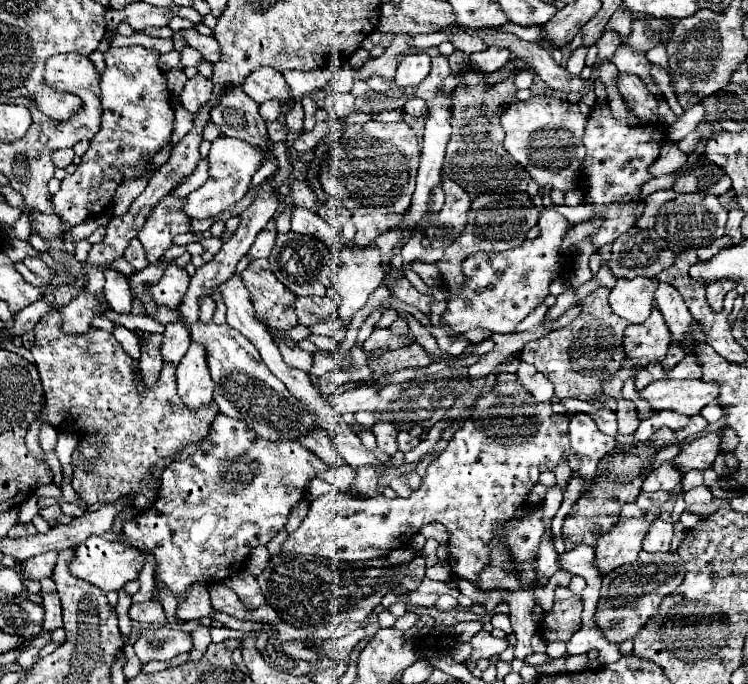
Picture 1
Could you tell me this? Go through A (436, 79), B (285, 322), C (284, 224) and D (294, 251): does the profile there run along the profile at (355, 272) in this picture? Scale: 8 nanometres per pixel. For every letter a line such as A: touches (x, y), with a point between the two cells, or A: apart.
A: touches (380, 257)
B: apart
C: apart
D: touches (338, 271)

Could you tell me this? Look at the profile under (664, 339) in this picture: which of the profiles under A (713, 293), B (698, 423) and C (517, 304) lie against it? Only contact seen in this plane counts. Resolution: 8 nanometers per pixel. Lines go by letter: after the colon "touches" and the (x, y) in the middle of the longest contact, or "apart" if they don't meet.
A: apart
B: apart
C: apart

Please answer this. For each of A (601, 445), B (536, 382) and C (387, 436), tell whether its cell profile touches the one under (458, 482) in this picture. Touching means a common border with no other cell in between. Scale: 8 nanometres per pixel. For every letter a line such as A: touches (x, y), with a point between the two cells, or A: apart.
A: touches (570, 446)
B: touches (531, 394)
C: apart

